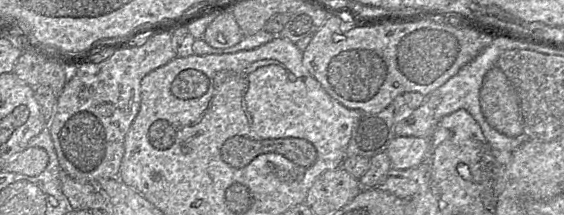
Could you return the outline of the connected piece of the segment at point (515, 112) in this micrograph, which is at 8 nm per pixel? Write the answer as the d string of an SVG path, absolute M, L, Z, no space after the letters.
M496 65L483 78L479 101L490 126L509 137L524 136L518 94Z

